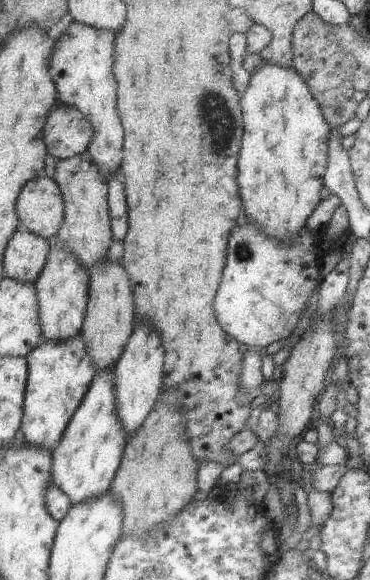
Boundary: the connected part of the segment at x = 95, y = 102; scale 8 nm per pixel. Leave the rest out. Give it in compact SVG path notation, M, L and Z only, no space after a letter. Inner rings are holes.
M72 19L66 23L64 33L60 34L59 50L53 56L53 80L57 82L59 88L60 102L73 106L77 110L81 110L85 116L89 116L93 120L93 126L96 130L96 136L90 146L90 154L93 162L97 162L97 166L101 166L101 171L107 176L109 174L117 174L123 165L123 152L125 152L125 128L121 126L121 116L117 110L117 78L113 72L115 66L115 48L116 37L109 30L95 30L93 26L81 24Z

